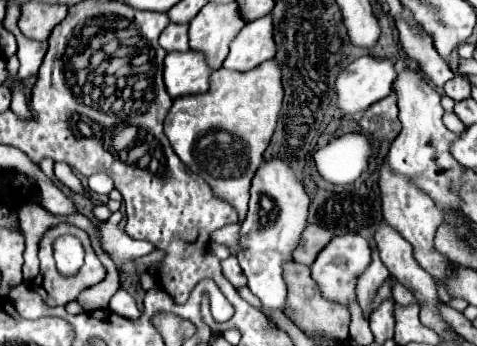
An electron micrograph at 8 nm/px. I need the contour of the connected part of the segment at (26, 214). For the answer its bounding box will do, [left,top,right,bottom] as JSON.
[18,203,60,281]

